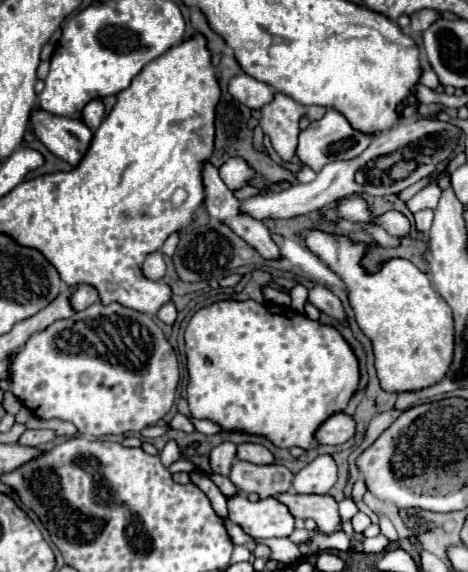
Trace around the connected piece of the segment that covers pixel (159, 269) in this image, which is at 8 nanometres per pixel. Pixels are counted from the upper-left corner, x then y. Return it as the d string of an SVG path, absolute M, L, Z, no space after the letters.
M159 251L151 253L145 259L145 263L143 263L143 275L147 279L153 279L153 281L159 281L165 275L165 261L163 261L163 255Z

